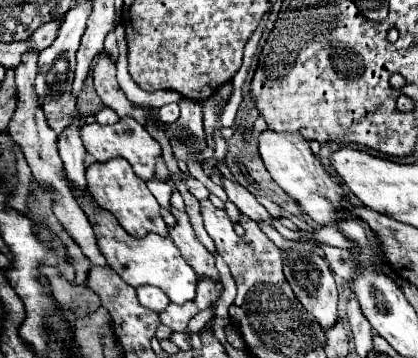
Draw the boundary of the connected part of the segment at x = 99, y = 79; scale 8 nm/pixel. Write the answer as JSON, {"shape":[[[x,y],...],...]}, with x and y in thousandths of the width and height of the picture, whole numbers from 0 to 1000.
{"shape":[[[249,154],[234,159],[230,182],[225,182],[225,243],[230,243],[230,260],[239,265],[244,288],[263,304],[273,304],[282,316],[282,327],[301,327],[301,321],[316,321],[325,332],[340,327],[340,304],[321,299],[297,254],[282,243],[282,226],[278,226],[278,182],[263,176]]]}

